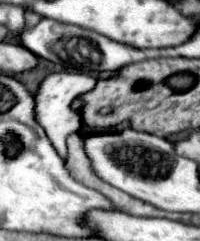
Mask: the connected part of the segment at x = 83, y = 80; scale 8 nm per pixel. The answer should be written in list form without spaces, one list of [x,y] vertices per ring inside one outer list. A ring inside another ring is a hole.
[[[63,70],[63,72],[56,72],[56,74],[46,76],[44,82],[40,84],[38,94],[34,96],[34,98],[36,98],[36,120],[38,120],[38,124],[44,126],[48,138],[52,140],[54,148],[58,150],[58,154],[60,154],[62,158],[68,156],[68,148],[66,148],[66,138],[68,138],[68,134],[78,132],[80,126],[82,126],[80,114],[72,110],[72,102],[74,102],[80,94],[92,90],[94,84],[96,84],[96,80],[94,80],[92,76],[88,76],[88,74],[80,74],[80,72],[76,72],[76,70]]]

